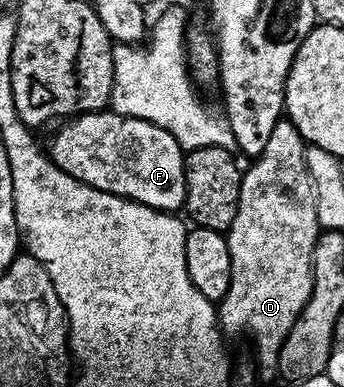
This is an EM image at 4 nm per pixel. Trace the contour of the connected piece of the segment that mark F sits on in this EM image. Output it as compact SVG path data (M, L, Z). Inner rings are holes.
M105 109L102 111L85 111L82 115L69 118L67 121L61 122L60 127L56 131L56 136L52 139L52 144L46 147L47 154L50 156L52 162L58 165L58 169L62 169L65 175L74 177L78 181L82 181L86 185L90 185L94 189L102 189L106 193L114 193L123 199L133 199L147 207L153 207L156 211L167 211L169 213L176 213L183 208L184 198L186 197L186 173L184 172L184 148L178 145L178 141L170 133L166 133L166 129L162 129L158 125L154 125L145 119L138 117L130 117L129 115L120 115L117 111Z

